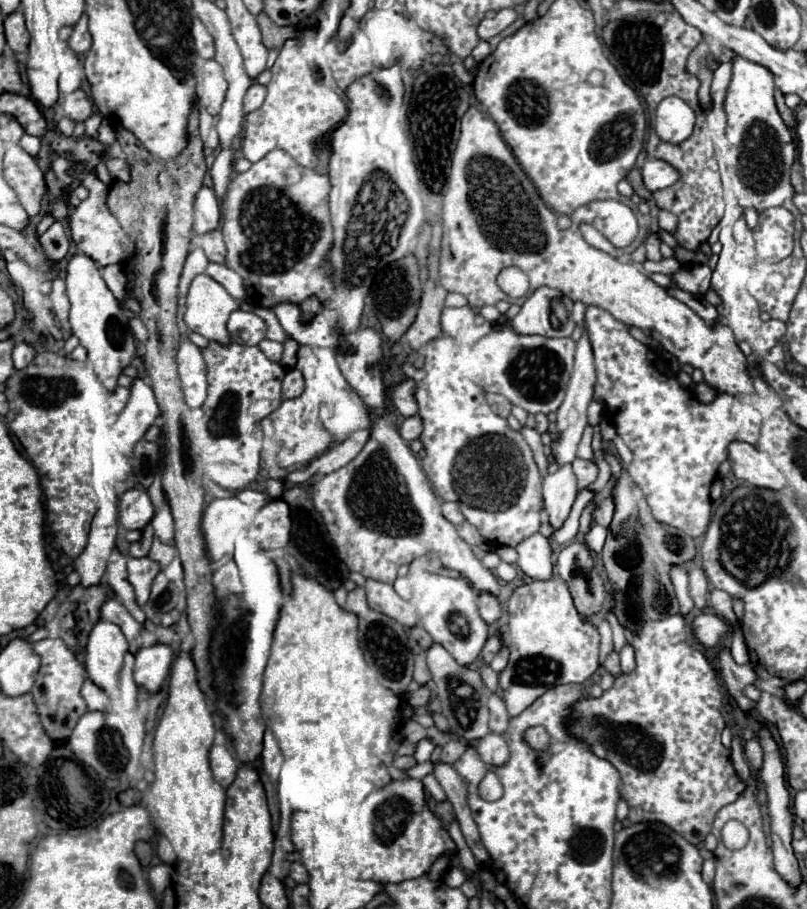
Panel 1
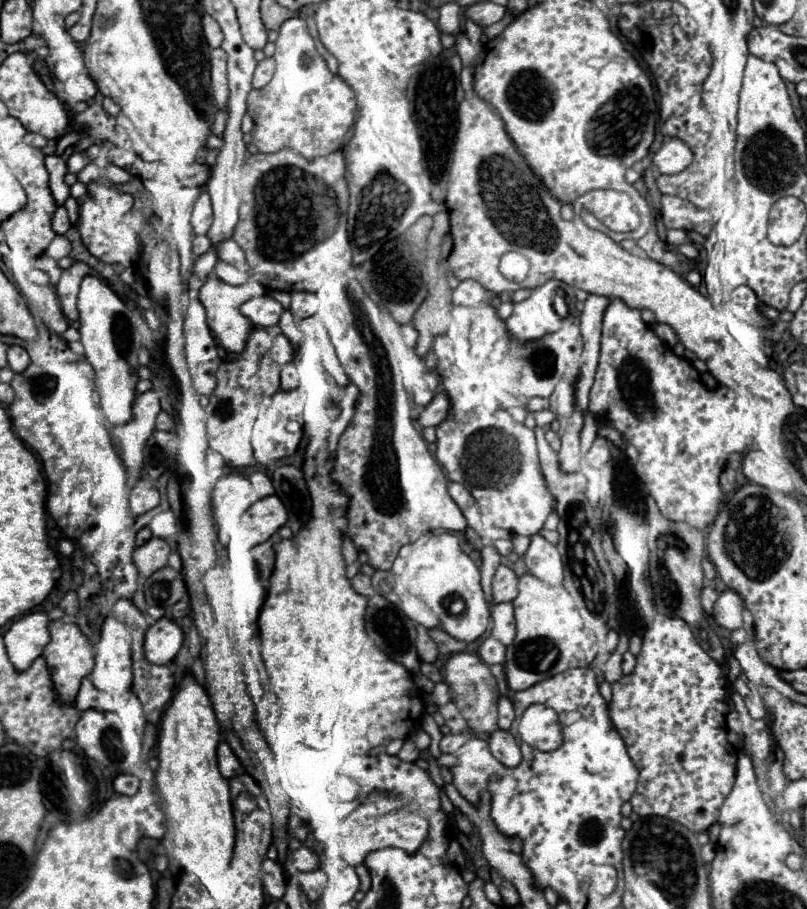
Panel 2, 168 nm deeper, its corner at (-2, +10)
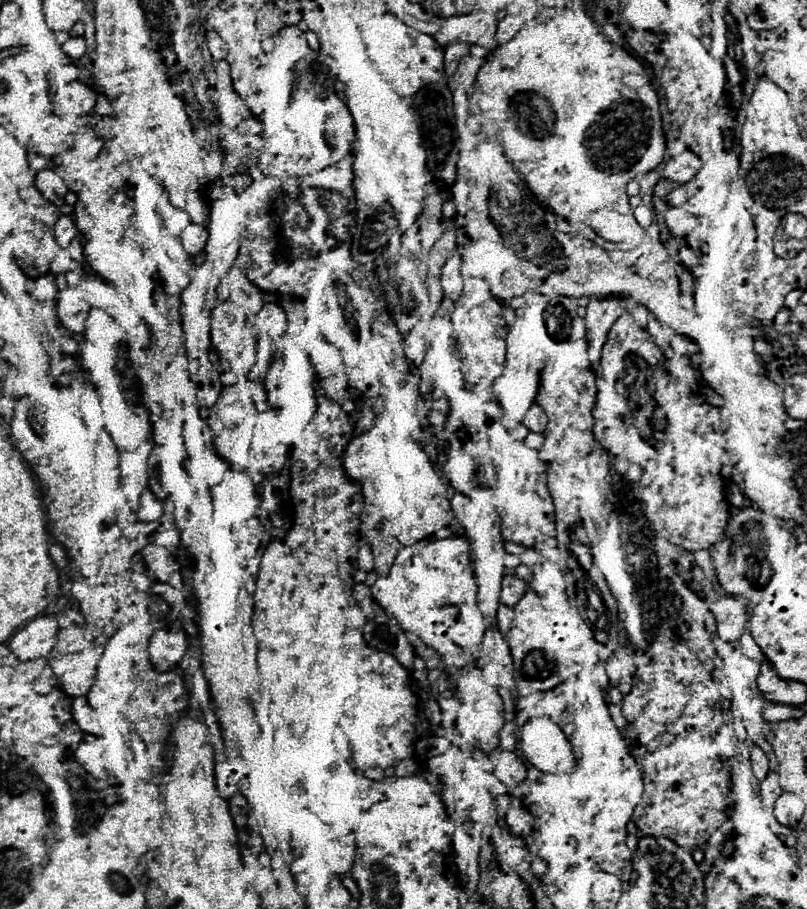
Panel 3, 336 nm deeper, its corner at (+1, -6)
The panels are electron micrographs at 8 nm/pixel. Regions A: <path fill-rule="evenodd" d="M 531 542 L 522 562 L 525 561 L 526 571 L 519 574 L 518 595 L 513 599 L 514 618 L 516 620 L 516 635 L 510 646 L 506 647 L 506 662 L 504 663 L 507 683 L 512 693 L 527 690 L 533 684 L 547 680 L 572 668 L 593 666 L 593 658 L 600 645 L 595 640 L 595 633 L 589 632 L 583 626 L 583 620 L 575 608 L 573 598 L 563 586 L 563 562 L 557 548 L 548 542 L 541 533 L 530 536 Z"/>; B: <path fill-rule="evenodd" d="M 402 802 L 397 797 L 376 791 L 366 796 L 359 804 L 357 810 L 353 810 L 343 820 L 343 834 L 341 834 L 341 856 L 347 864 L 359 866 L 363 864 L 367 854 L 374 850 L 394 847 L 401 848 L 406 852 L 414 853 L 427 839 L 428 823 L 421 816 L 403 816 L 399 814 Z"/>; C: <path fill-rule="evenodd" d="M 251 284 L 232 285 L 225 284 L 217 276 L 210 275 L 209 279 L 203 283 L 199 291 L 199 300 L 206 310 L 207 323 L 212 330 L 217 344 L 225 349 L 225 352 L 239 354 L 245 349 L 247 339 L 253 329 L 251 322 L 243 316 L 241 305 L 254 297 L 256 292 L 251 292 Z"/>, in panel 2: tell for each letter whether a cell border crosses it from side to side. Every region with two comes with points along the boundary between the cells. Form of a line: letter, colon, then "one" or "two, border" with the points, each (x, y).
A: two, border (525, 571), (532, 573), (547, 584), (556, 586)
B: one
C: one

